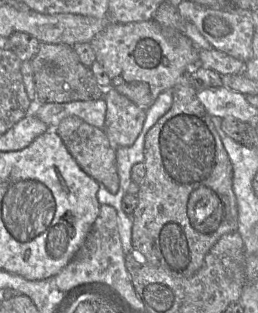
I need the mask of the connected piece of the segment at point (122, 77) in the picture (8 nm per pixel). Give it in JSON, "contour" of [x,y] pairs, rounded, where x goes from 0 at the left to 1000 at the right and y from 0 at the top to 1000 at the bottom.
{"contour":[[[593,64],[430,73],[353,128],[349,144],[368,166],[372,198],[419,236],[430,275],[562,355],[628,294],[667,288],[702,246],[771,201],[775,157],[717,109],[651,121]]]}

